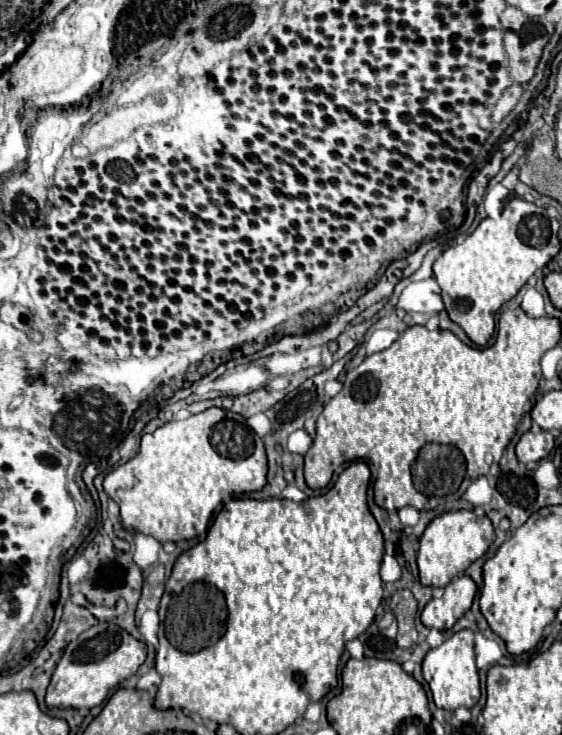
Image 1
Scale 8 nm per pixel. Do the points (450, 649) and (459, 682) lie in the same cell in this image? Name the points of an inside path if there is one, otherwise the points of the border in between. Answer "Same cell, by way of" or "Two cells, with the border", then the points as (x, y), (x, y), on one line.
Same cell, by way of (445, 676), (457, 683)

